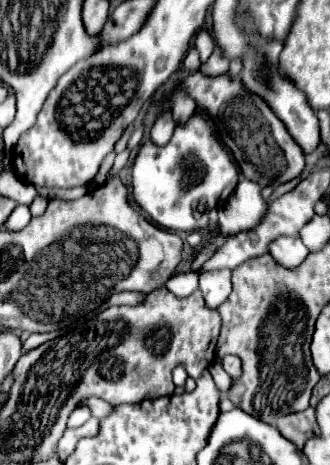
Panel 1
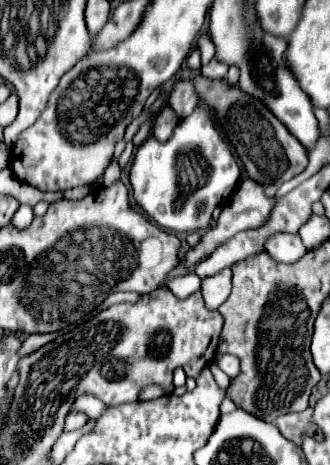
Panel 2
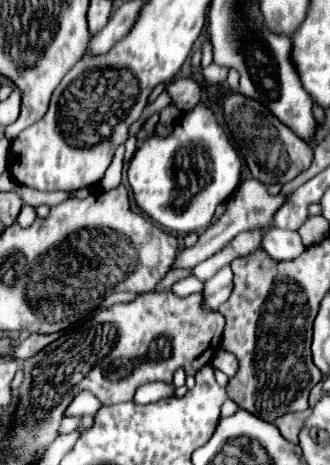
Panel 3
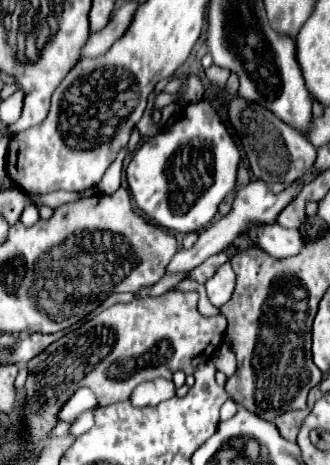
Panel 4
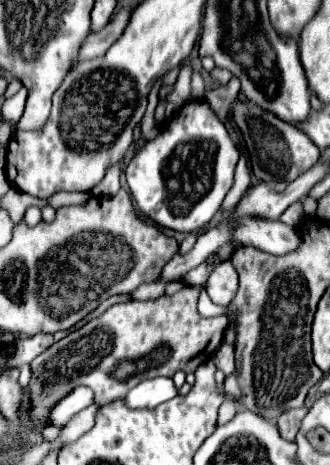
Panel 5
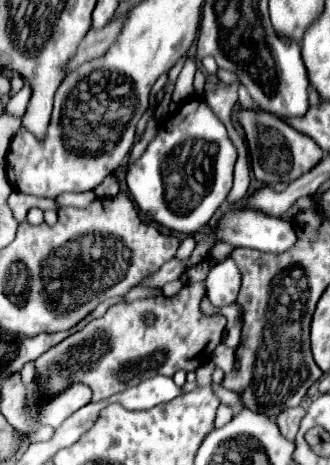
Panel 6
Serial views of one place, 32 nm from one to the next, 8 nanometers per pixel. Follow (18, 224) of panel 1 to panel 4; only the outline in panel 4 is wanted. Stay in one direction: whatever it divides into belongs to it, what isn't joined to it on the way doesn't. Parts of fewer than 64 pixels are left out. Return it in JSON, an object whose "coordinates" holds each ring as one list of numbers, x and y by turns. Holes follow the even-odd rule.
{"coordinates":[[30,204,30,206,24,210,22,218,20,218,20,222,22,222,24,226,34,226,38,220,40,220,40,214,38,214,38,206,34,206,34,204]]}

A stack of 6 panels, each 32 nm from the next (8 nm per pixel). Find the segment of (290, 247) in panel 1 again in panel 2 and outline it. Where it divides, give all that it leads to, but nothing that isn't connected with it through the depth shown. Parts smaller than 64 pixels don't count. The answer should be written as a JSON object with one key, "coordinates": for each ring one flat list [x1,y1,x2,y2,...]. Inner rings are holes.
{"coordinates":[[276,232,272,234,266,244,266,252,276,260,276,262,296,262,300,256,304,256,304,244,298,234,288,234,288,232]]}

